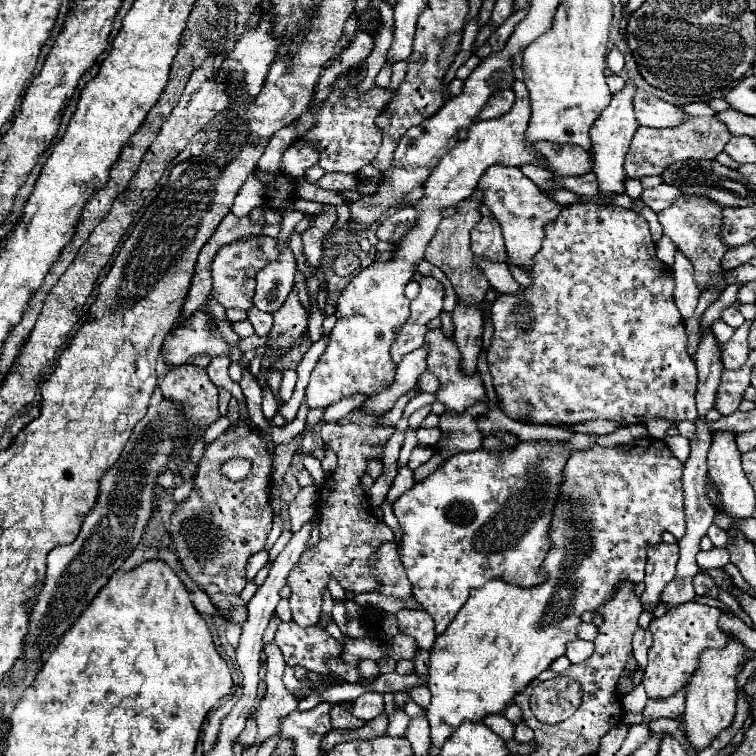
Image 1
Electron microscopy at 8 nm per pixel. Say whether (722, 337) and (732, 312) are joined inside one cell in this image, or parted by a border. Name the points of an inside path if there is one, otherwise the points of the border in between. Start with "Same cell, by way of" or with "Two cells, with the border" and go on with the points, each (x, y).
Two cells, with the border (721, 317), (721, 320), (723, 320), (725, 324), (728, 324), (729, 326), (731, 326), (731, 328), (735, 329)

